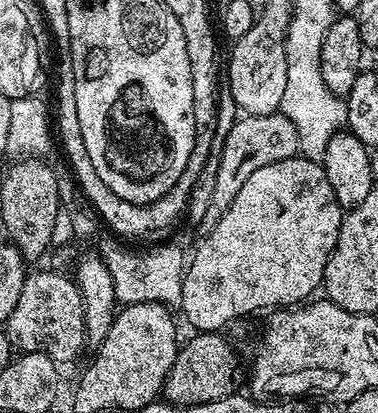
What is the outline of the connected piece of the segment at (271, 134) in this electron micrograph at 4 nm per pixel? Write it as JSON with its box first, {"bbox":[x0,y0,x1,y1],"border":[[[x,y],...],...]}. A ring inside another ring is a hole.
{"bbox":[196,115,300,233],"border":[[[244,115],[224,135],[224,144],[220,147],[220,160],[216,163],[216,176],[212,179],[212,192],[208,195],[208,204],[204,212],[196,219],[196,227],[200,233],[214,229],[214,225],[230,209],[234,197],[238,197],[238,189],[246,185],[250,173],[254,169],[262,169],[266,165],[274,165],[278,161],[294,159],[300,155],[298,145],[298,129],[290,117],[275,115]]]}

